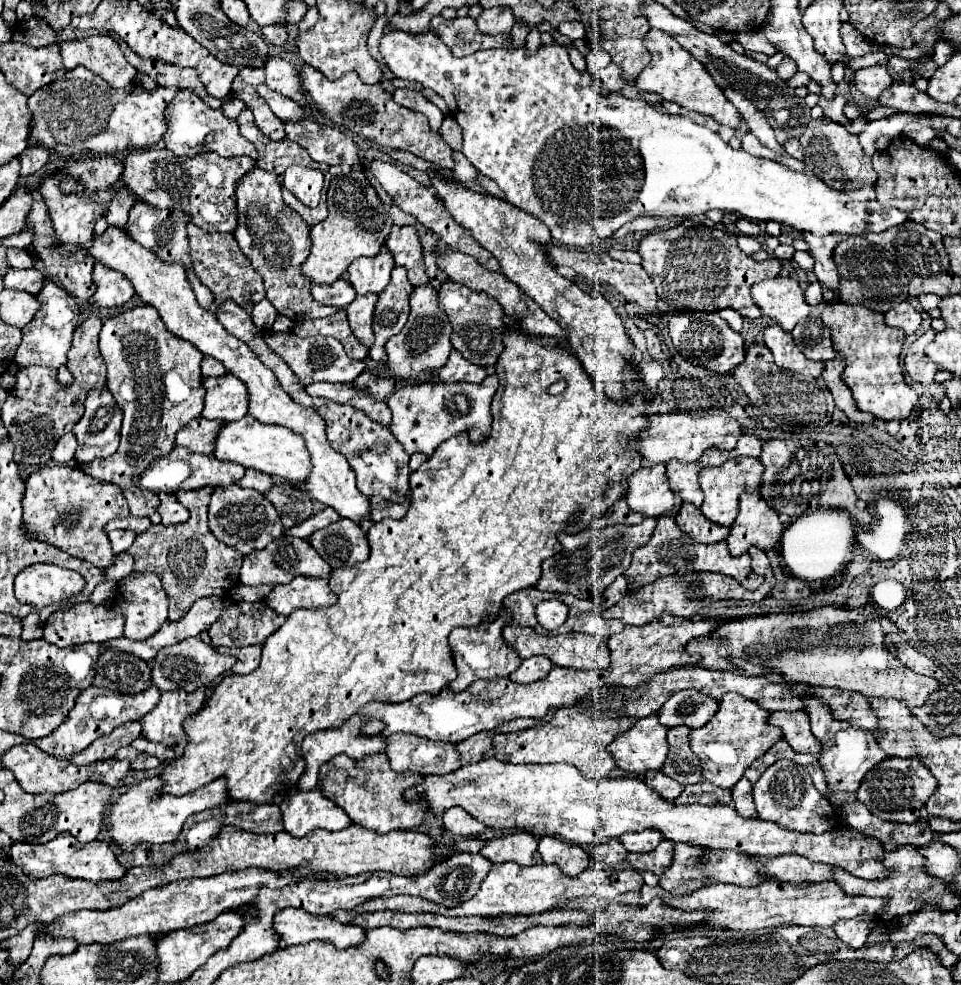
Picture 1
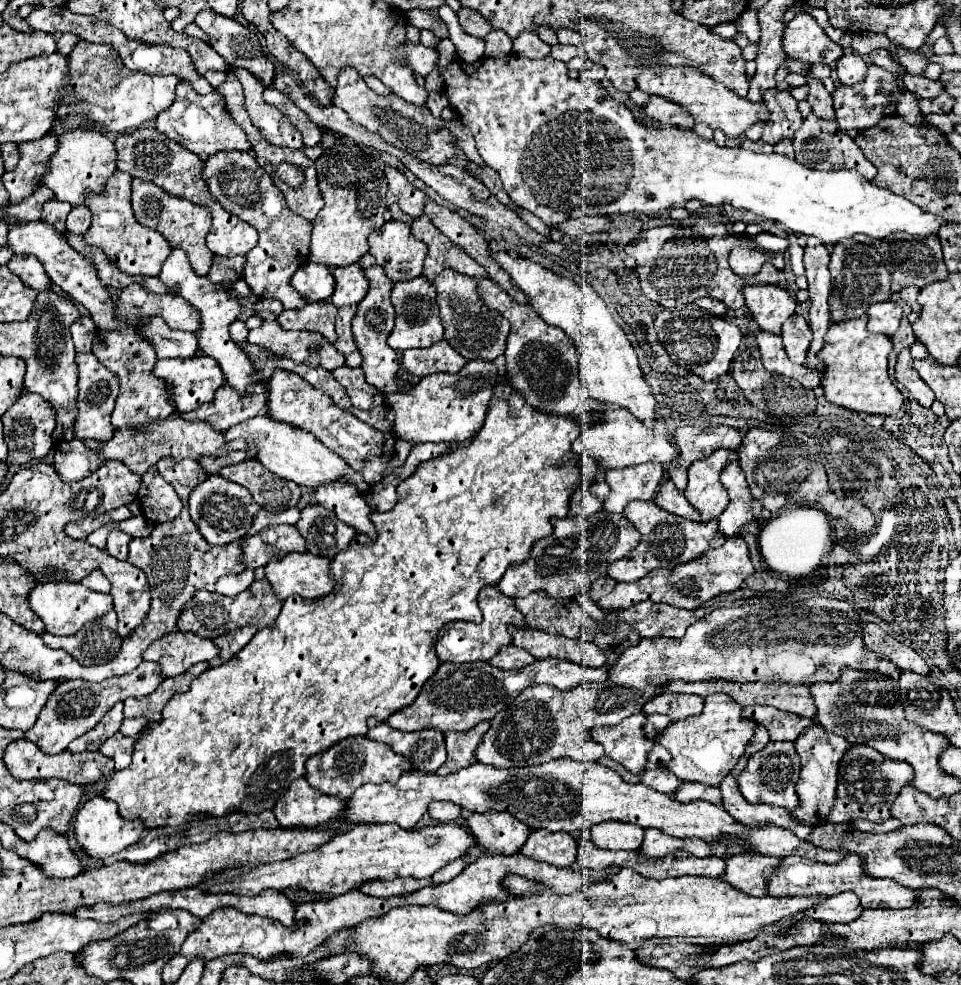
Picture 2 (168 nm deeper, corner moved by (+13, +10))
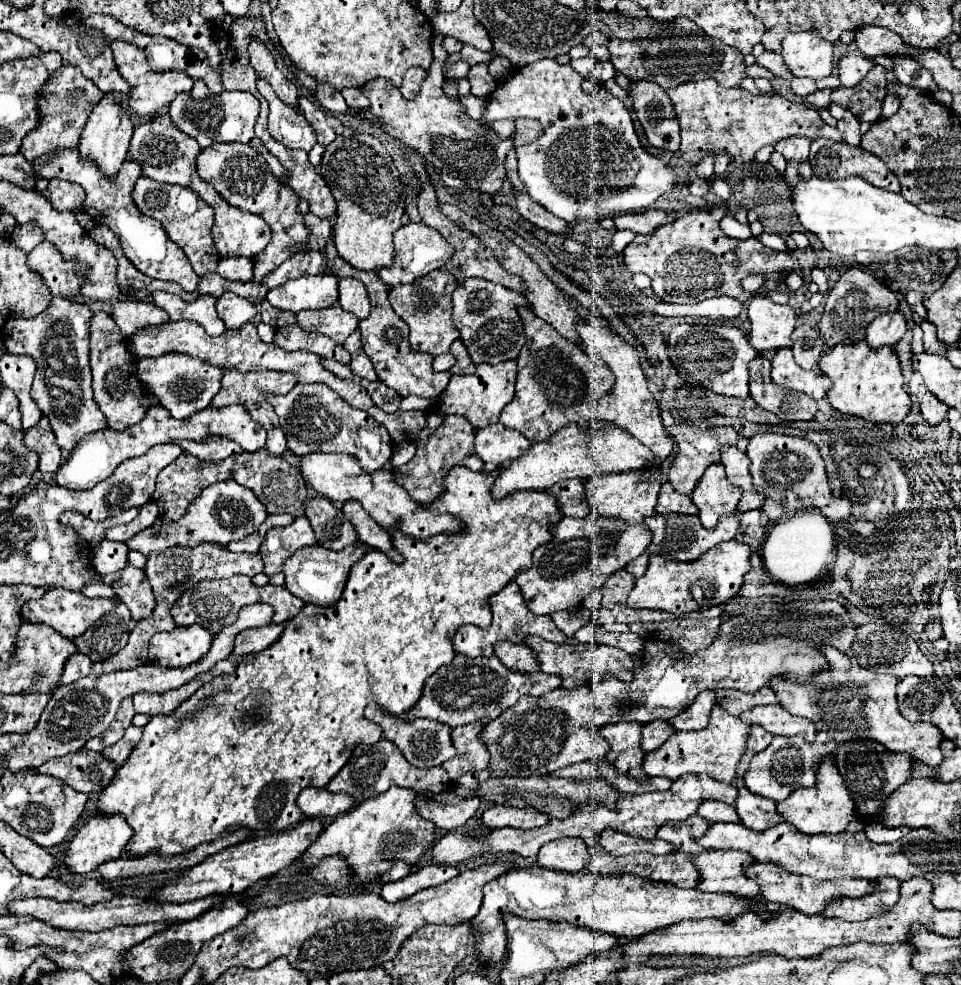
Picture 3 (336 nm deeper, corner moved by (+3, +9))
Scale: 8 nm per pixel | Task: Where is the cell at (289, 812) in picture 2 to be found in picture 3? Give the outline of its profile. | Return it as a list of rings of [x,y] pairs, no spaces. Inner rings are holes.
[[[306,787],[298,795],[298,807],[306,817],[332,819],[336,815],[350,811],[354,805],[356,801],[348,793],[330,793],[328,789]]]

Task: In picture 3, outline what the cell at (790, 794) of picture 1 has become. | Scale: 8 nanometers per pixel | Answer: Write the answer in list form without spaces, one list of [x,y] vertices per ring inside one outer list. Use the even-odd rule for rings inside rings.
[[[824,731],[816,733],[814,743],[808,743],[804,737],[774,737],[764,751],[752,757],[750,767],[744,773],[744,783],[752,793],[760,797],[768,797],[772,801],[784,801],[794,789],[810,787],[816,783],[818,765],[828,755],[828,751],[834,749],[836,741],[830,739]]]

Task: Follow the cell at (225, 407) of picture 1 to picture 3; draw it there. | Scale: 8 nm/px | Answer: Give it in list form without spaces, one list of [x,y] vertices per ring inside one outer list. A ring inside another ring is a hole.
[[[164,353],[162,357],[140,359],[138,377],[146,389],[156,395],[158,403],[174,415],[174,419],[184,419],[210,405],[214,395],[220,391],[222,369],[206,365],[206,361],[198,361],[196,357],[186,357],[184,353]]]

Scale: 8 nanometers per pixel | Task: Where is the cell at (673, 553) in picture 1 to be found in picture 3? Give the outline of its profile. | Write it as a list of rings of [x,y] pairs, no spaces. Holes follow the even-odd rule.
[[[654,513],[652,517],[644,519],[644,525],[652,531],[652,543],[650,543],[650,547],[640,557],[636,557],[634,561],[630,561],[630,565],[626,565],[626,571],[632,577],[636,577],[636,579],[640,579],[646,573],[648,559],[652,555],[660,555],[660,557],[676,559],[676,561],[694,561],[702,553],[706,553],[708,549],[712,549],[714,545],[718,545],[722,541],[734,539],[734,535],[738,533],[740,521],[738,521],[736,515],[724,515],[724,517],[718,519],[718,523],[716,523],[714,529],[704,529],[702,523],[700,523],[700,519],[696,515],[678,515],[678,513],[658,515],[658,513]]]

